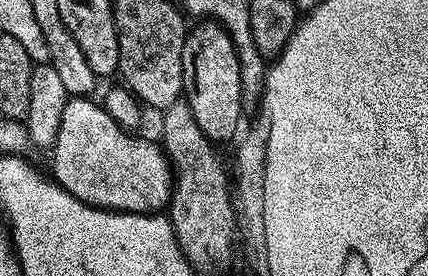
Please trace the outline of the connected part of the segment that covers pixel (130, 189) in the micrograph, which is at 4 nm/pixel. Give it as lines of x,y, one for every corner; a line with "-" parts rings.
71,98
68,99
65,110
61,114
61,126
57,130
57,138
53,145
53,153
55,152
55,173
53,179
55,183
60,184
70,196
76,196
81,202
92,204
94,208
106,208
113,212
142,212
144,214
159,214
170,205
171,189
173,187
173,169
170,160
167,159
167,153
158,143
155,144
151,140
142,140
141,137
135,136
139,134
129,134
128,129
120,126
109,113
105,111
102,103
96,102
91,98

